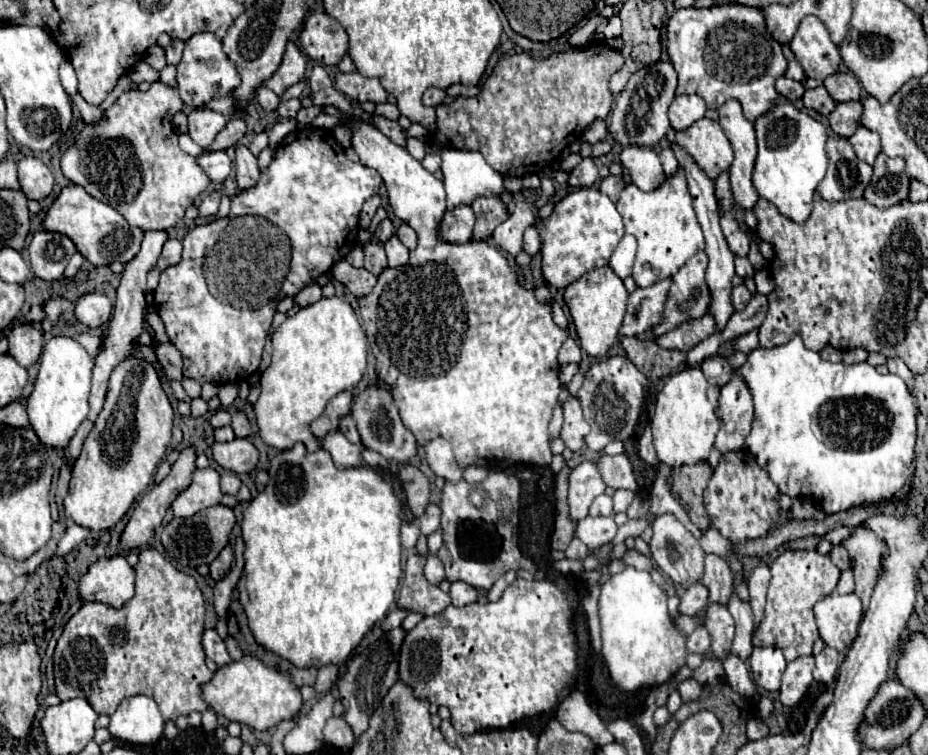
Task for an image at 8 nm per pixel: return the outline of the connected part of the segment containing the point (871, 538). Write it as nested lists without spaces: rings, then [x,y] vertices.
[[[860,525],[842,541],[842,547],[846,547],[850,561],[852,561],[852,573],[856,577],[856,595],[862,599],[864,609],[868,607],[870,595],[874,591],[878,571],[880,571],[880,555],[884,553],[882,543],[876,539],[874,531]]]

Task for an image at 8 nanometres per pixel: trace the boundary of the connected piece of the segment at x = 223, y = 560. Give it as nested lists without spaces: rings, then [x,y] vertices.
[[[228,545],[228,547],[224,547],[224,551],[216,557],[216,561],[210,565],[210,577],[212,577],[216,583],[230,573],[232,559],[234,559],[234,551],[232,551],[232,547]]]

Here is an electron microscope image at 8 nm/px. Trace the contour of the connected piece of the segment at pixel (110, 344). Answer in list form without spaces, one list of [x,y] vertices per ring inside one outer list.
[[[146,231],[144,233],[144,241],[142,241],[142,247],[138,251],[138,255],[126,263],[124,267],[124,273],[122,273],[122,281],[116,289],[116,300],[114,304],[114,315],[112,315],[112,321],[108,325],[108,331],[102,333],[102,347],[100,347],[100,355],[94,357],[94,369],[92,369],[92,391],[90,391],[90,413],[88,417],[82,421],[82,425],[78,427],[74,439],[70,441],[68,449],[66,449],[66,455],[70,461],[74,461],[78,455],[80,455],[80,449],[82,449],[82,443],[84,439],[88,437],[88,433],[92,431],[100,411],[102,411],[102,405],[104,405],[104,399],[106,399],[106,393],[108,393],[108,381],[110,381],[110,375],[114,371],[116,365],[120,365],[124,359],[128,357],[136,357],[136,359],[146,359],[148,363],[156,363],[156,357],[154,353],[150,351],[150,347],[144,347],[138,343],[138,337],[142,333],[142,325],[144,325],[144,309],[146,309],[146,301],[144,301],[144,291],[146,291],[146,275],[148,271],[156,265],[158,257],[160,257],[160,251],[162,251],[162,245],[166,243],[170,235],[166,231]]]

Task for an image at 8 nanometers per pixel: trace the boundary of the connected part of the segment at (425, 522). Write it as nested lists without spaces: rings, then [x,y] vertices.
[[[430,503],[426,507],[426,513],[420,517],[420,531],[422,531],[422,535],[428,537],[436,529],[440,529],[440,507]]]

